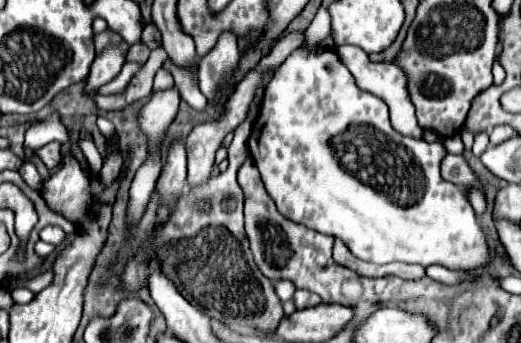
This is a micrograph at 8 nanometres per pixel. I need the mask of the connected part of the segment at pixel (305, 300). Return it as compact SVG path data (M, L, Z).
M298 289L296 295L294 295L294 303L296 303L296 309L306 309L306 307L314 307L318 305L322 299L318 299L316 293L310 293L310 291L302 291Z

